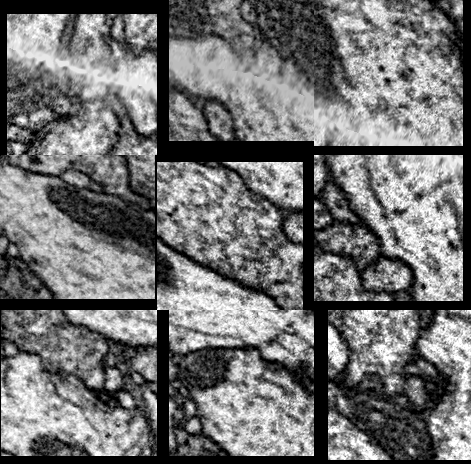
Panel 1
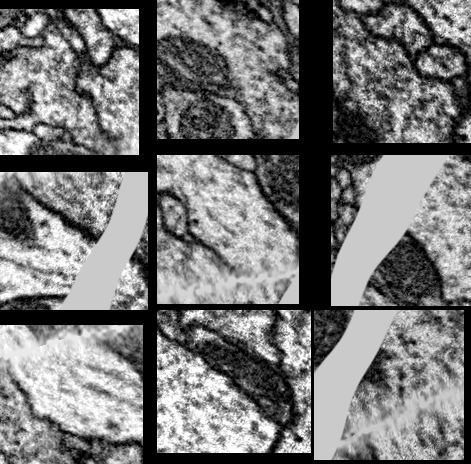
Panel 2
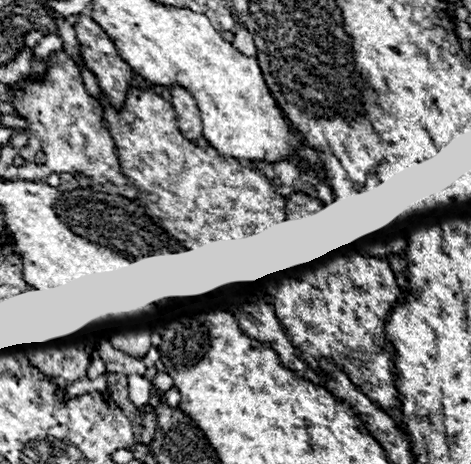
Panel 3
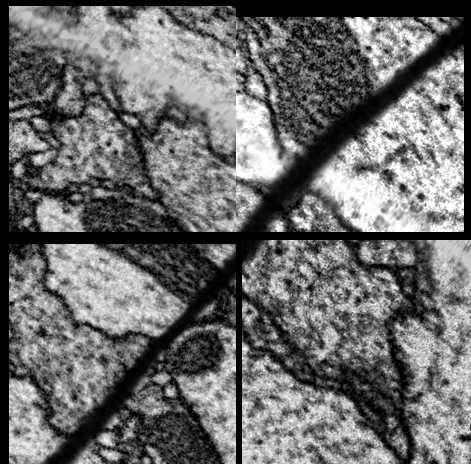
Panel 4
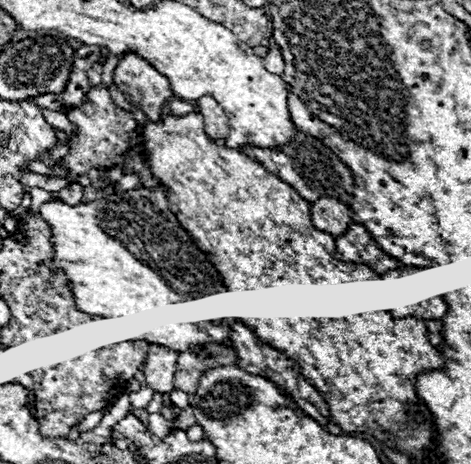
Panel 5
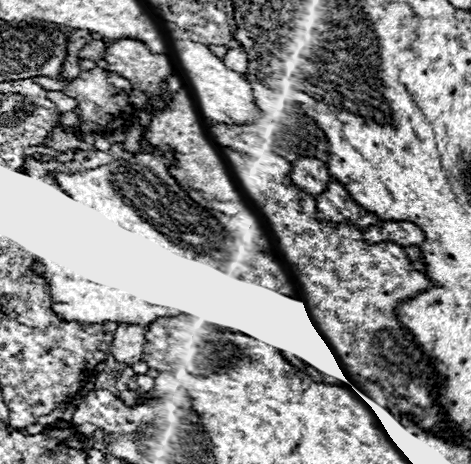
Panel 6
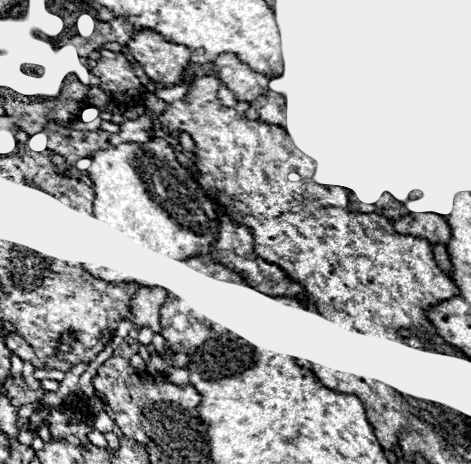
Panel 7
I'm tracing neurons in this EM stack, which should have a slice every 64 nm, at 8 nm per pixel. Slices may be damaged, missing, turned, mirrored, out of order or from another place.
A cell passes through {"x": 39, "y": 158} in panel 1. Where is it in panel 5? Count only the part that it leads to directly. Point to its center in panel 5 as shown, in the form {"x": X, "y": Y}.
{"x": 106, "y": 137}

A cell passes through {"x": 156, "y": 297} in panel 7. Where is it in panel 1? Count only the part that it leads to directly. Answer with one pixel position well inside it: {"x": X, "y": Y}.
{"x": 148, "y": 362}

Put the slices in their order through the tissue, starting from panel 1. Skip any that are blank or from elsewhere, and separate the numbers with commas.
1, 2, 3, 4, 5, 6, 7

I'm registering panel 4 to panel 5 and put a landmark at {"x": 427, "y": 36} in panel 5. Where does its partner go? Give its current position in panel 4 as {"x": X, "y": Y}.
{"x": 402, "y": 46}

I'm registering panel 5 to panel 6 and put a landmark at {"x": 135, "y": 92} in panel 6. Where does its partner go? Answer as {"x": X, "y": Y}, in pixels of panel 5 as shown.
{"x": 140, "y": 118}

